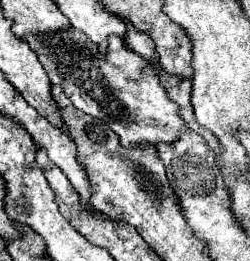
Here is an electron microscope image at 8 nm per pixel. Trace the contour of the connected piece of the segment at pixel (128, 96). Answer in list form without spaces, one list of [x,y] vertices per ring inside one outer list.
[[[73,27],[47,35],[27,33],[23,39],[39,57],[49,81],[59,83],[65,89],[73,107],[91,117],[103,119],[121,137],[121,145],[169,143],[187,129],[181,117],[177,117],[177,107],[165,97],[165,89],[151,71],[151,65],[143,57],[125,49],[121,37],[109,37],[105,57],[99,57],[99,47]]]

